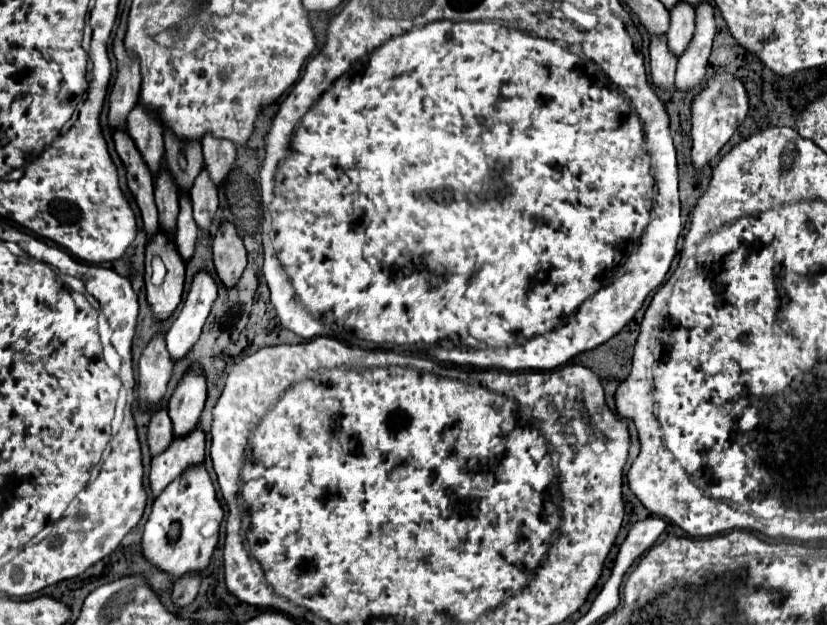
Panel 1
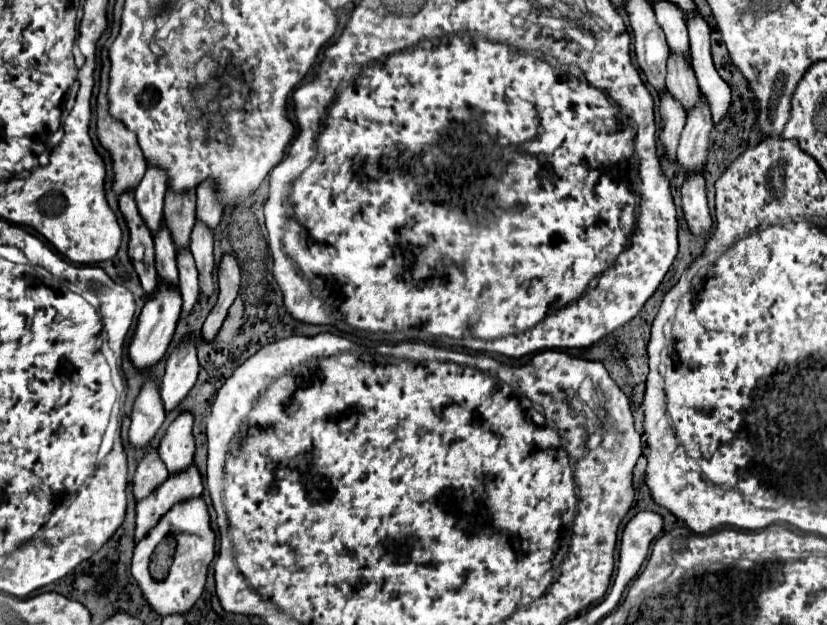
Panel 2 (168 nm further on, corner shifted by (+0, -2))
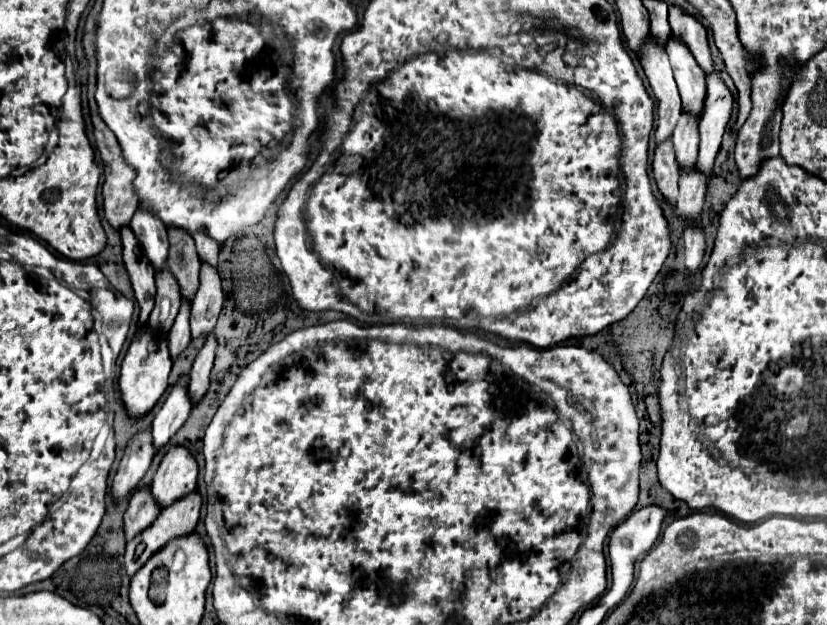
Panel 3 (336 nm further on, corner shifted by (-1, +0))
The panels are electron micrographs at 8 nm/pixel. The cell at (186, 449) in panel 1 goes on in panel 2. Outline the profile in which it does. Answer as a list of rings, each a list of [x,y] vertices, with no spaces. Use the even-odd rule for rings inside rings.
[[[190,464],[186,472],[178,472],[178,476],[168,476],[164,484],[136,504],[136,542],[172,508],[174,502],[200,496],[202,490],[202,476],[196,464]]]

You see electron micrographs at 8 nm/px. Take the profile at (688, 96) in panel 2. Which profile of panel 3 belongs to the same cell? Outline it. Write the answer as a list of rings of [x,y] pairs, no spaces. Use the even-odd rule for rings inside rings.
[[[681,114],[679,124],[673,132],[675,158],[681,168],[695,168],[697,146],[699,146],[699,120],[691,114]]]

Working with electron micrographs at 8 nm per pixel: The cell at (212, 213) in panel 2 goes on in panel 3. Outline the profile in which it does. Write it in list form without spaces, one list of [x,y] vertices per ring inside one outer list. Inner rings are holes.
[[[199,232],[199,234],[195,234],[195,246],[197,246],[197,254],[199,254],[201,264],[209,264],[209,266],[217,268],[217,254],[219,254],[217,244],[209,236]]]

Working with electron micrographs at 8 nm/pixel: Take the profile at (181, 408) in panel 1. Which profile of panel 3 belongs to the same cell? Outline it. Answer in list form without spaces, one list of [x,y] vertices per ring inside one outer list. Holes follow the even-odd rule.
[[[171,448],[159,464],[151,484],[151,496],[159,508],[171,506],[197,488],[197,462],[185,448]]]

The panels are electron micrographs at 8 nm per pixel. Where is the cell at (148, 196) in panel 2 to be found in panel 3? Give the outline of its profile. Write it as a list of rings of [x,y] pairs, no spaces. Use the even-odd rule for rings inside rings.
[[[137,210],[133,220],[131,220],[131,230],[135,232],[139,244],[143,246],[143,252],[155,272],[165,270],[167,264],[167,250],[169,250],[169,240],[167,240],[167,230],[163,222],[159,222],[153,214],[147,210]]]

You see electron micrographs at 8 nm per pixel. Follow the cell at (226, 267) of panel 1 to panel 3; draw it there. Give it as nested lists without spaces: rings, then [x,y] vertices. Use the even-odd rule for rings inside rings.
[[[209,336],[205,340],[205,346],[199,352],[199,356],[189,372],[189,392],[187,394],[189,394],[189,400],[193,406],[197,406],[203,400],[203,396],[207,394],[207,388],[211,382],[209,374],[211,374],[211,366],[213,366],[213,358],[215,358],[215,344],[217,342],[213,336]]]

